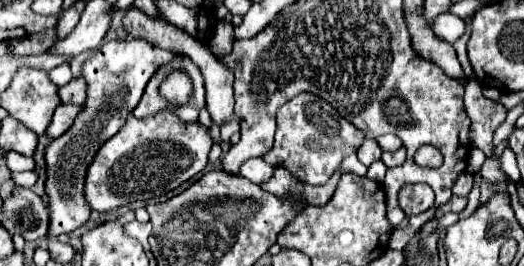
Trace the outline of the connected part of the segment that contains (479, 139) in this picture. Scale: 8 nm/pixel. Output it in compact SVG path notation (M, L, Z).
M469 79L465 87L465 109L471 119L471 143L483 149L487 157L493 155L493 133L505 121L507 109L501 103L483 97L481 85L475 79Z

